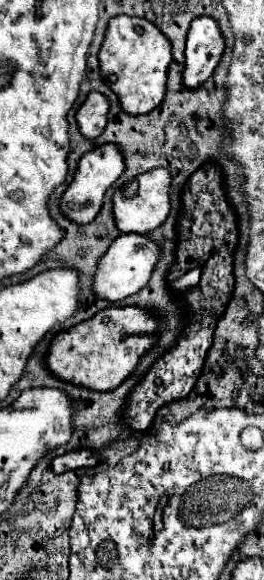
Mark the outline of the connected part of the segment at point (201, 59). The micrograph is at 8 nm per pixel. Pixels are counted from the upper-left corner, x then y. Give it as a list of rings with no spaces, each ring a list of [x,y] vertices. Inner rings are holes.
[[[197,17],[191,21],[185,45],[183,87],[197,89],[203,85],[217,67],[225,43],[219,27],[211,17]]]

